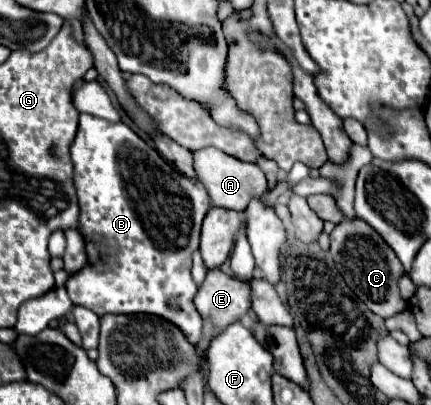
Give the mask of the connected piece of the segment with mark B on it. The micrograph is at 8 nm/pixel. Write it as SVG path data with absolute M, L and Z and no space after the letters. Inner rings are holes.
M82 113L80 115L80 127L78 127L76 139L70 147L70 153L72 153L72 161L74 161L74 185L76 185L78 203L80 203L80 233L82 233L86 243L104 243L102 249L98 249L98 251L88 247L88 263L74 277L70 277L66 281L66 291L72 299L72 303L86 307L100 317L108 315L108 313L152 313L152 315L160 315L166 321L172 321L174 325L178 325L184 331L184 335L188 337L188 341L200 343L204 337L204 333L202 333L204 319L198 313L198 309L194 307L194 295L198 291L198 285L194 283L190 269L192 269L192 253L198 249L198 243L200 243L202 219L212 205L212 201L208 201L208 193L204 193L200 183L196 183L196 181L188 179L186 175L182 175L180 171L176 171L168 161L164 161L164 157L154 147L150 147L134 129L130 129L124 123L110 123L110 121L92 117L88 113ZM168 301L176 301L176 307L170 307Z

